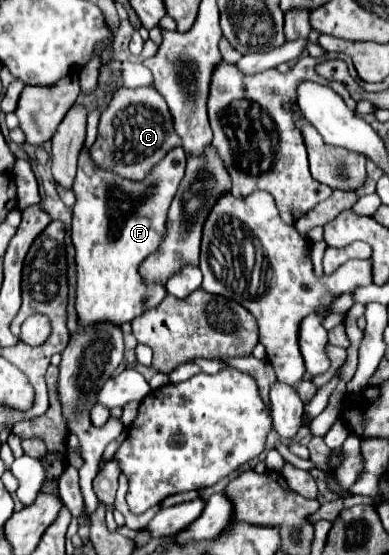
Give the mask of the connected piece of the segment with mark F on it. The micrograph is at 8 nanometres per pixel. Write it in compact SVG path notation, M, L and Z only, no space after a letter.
M82 148L78 158L78 174L74 178L74 222L72 242L76 248L76 310L82 326L94 322L132 322L136 316L158 306L166 296L164 286L144 284L138 274L138 266L150 256L162 242L166 232L168 206L184 176L186 154L182 148L170 150L162 162L158 162L148 178L140 182L128 182L112 172L100 170L90 158L90 150Z

